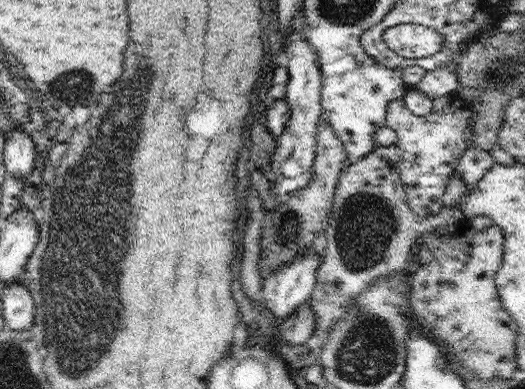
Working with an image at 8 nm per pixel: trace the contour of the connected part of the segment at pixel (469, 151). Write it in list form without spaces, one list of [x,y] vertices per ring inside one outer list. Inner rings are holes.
[[[473,138],[467,139],[467,148],[463,151],[463,158],[455,169],[462,176],[468,191],[494,166],[494,157],[489,151],[474,148]]]

